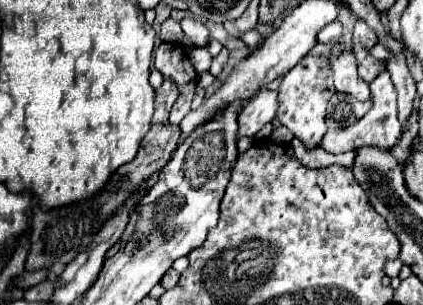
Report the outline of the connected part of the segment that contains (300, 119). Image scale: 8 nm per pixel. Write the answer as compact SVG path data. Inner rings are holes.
M305 56L291 68L279 86L279 108L277 108L277 118L279 122L293 132L297 140L303 142L307 150L321 148L323 134L327 132L325 126L325 110L329 98L335 94L333 88L333 78L331 78L331 68L327 64L327 58L317 58L317 56Z

